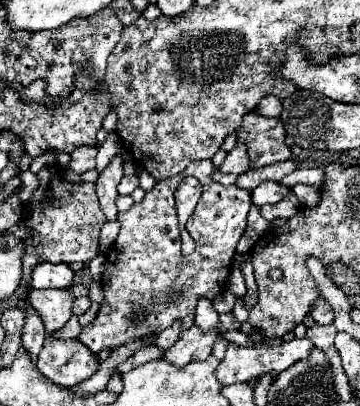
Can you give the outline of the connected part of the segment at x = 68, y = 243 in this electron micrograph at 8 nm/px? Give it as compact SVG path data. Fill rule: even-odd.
M81 145L71 153L71 161L67 165L59 165L59 163L51 163L45 165L39 173L39 187L33 193L33 197L29 201L23 203L25 207L25 225L29 227L29 237L21 239L25 245L23 251L23 283L25 289L31 289L31 273L35 269L35 265L43 263L43 261L63 261L63 263L87 263L91 261L97 253L99 253L99 231L103 227L105 213L99 207L97 195L95 195L95 183L71 183L65 181L65 175L69 171L73 173L85 173L89 169L95 167L95 155L97 155L97 147L89 147L89 145Z

